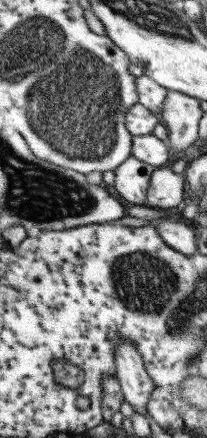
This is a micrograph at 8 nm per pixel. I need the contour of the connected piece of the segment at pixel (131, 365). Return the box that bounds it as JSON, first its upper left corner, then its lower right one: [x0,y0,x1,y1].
[114,340,153,413]

